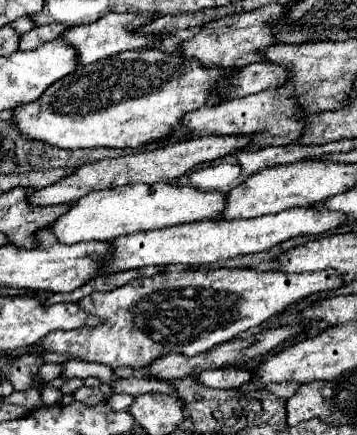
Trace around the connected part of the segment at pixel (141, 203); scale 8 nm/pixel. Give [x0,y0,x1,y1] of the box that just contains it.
[46,183,224,245]

